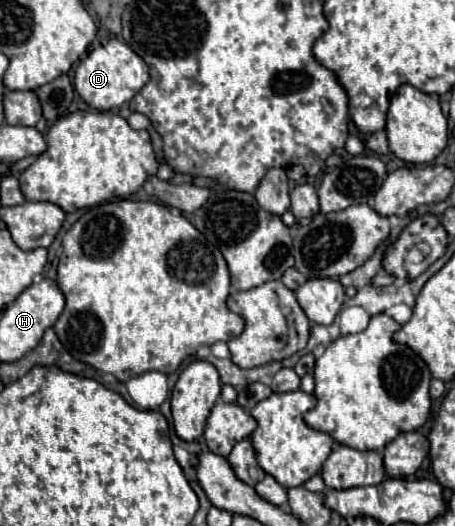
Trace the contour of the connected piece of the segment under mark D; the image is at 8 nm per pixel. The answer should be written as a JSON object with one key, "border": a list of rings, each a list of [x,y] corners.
{"border":[[[111,39],[107,45],[95,47],[89,51],[85,59],[75,69],[75,89],[81,95],[81,99],[91,105],[97,111],[111,111],[121,107],[123,103],[131,101],[131,97],[147,83],[149,79],[149,67],[119,39]]]}

